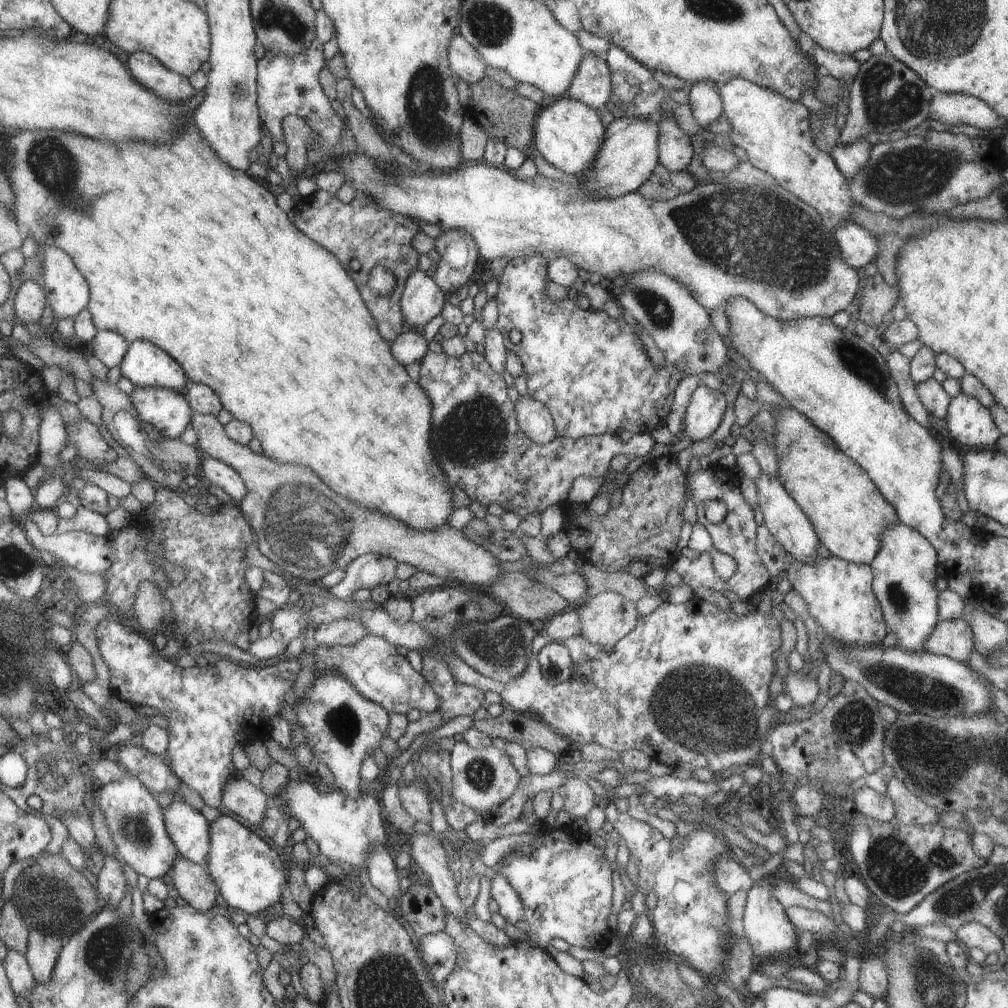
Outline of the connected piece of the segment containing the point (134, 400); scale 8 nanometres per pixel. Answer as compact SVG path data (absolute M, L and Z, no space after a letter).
M135 387L128 397L143 424L151 424L164 439L178 439L181 432L190 426L193 410L183 396L183 393L162 387Z

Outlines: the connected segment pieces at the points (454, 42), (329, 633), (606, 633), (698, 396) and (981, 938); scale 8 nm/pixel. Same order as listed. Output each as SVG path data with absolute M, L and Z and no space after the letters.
M455 34L447 48L449 69L467 84L476 84L484 78L487 64L479 55L479 52L463 39L463 36Z
M340 619L327 623L316 623L313 638L317 644L331 646L353 646L363 636L370 635L367 628L361 626L357 620Z
M615 592L597 594L574 612L579 616L579 635L608 649L631 632L639 618L636 604Z
M697 385L683 416L682 436L687 436L691 442L709 438L721 422L727 408L727 396L726 392Z
M967 922L967 924L959 924L957 928L953 928L956 940L966 950L970 947L976 947L983 951L986 955L995 952L998 956L1002 956L1004 946L1001 940L992 934L985 926L979 922Z

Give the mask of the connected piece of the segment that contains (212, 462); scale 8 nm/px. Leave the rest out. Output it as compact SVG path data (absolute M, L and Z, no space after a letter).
M197 449L198 459L201 461L201 470L205 480L217 488L221 488L231 500L237 504L245 496L246 489L239 474L230 468L225 462L206 456Z

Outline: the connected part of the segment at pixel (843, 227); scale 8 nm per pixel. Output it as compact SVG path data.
M839 222L831 231L831 238L837 242L839 256L847 266L859 270L877 256L877 235L853 222Z

